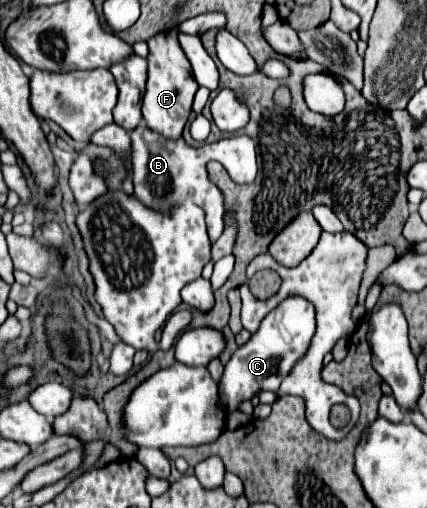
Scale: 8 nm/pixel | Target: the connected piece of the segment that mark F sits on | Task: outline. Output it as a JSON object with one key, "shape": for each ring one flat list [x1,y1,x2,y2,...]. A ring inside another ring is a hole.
{"shape":[[178,26,168,32,160,32,148,40,148,80,142,104,142,116,148,128,164,134,166,138,180,138,182,128,192,112,192,100,198,90,198,84,192,76,190,62,178,42]]}

